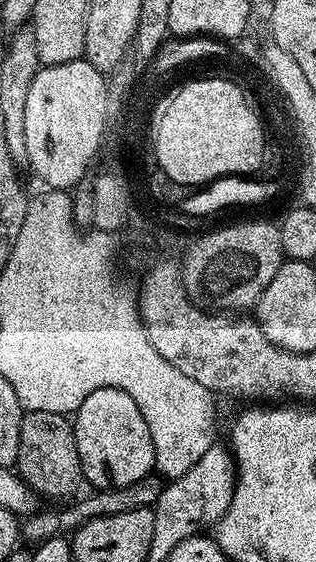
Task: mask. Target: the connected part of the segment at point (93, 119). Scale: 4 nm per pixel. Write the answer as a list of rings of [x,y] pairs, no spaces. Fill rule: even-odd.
[[[76,59],[75,61],[67,61],[61,65],[51,65],[50,67],[42,66],[41,71],[35,77],[35,81],[31,81],[31,90],[27,93],[27,114],[23,120],[23,133],[27,141],[27,153],[25,159],[27,163],[33,166],[33,171],[39,178],[45,182],[44,186],[49,189],[73,189],[73,186],[84,177],[89,171],[89,166],[95,163],[101,150],[100,138],[103,137],[105,131],[105,118],[109,115],[107,111],[107,79],[99,70],[95,69],[95,65],[91,65],[84,59]]]

